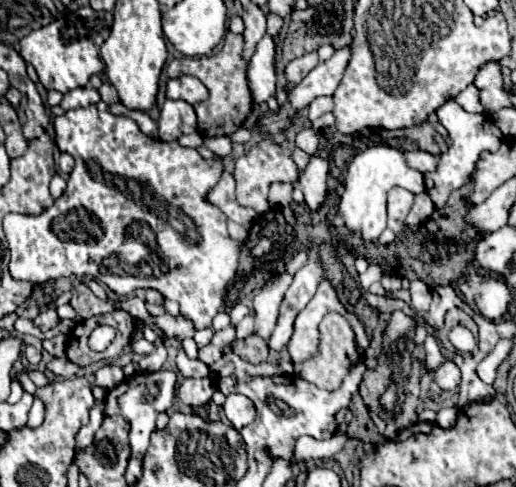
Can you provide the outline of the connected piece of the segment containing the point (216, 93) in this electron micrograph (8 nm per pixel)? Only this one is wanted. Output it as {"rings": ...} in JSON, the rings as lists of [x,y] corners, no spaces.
{"rings":[[[228,32],[224,38],[224,46],[212,54],[212,56],[200,56],[200,58],[180,58],[172,60],[166,68],[168,78],[178,78],[182,74],[196,76],[208,90],[210,95],[207,100],[195,104],[194,110],[198,116],[198,130],[202,136],[230,136],[234,130],[242,126],[246,120],[250,108],[252,108],[252,96],[246,80],[246,62],[242,58],[242,36]]]}

